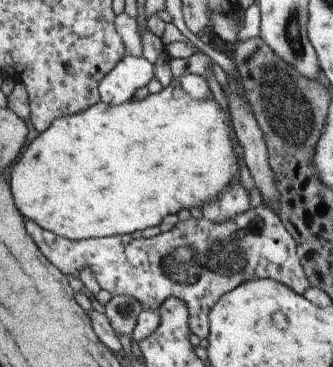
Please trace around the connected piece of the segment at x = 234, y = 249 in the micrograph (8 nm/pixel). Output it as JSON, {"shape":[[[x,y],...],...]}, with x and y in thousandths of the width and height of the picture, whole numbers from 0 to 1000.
{"shape":[[[790,553],[772,567],[751,567],[730,583],[712,583],[706,594],[676,599],[670,610],[640,610],[616,591],[571,591],[568,599],[538,602],[517,627],[483,629],[480,638],[453,649],[399,649],[393,638],[372,638],[213,657],[117,621],[93,599],[81,599],[75,610],[81,610],[81,632],[93,638],[105,665],[123,676],[135,703],[153,719],[165,719],[195,752],[234,755],[237,741],[255,725],[267,725],[279,736],[285,763],[309,790],[321,790],[336,809],[396,807],[405,817],[417,817],[429,845],[471,845],[508,809],[550,817],[565,839],[568,894],[601,924],[625,921],[631,913],[625,861],[640,831],[664,807],[739,766],[766,763],[766,757],[820,760],[901,804],[913,804],[931,777],[892,698],[880,643],[850,616],[838,586],[808,572]]]}

